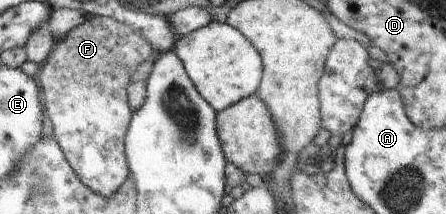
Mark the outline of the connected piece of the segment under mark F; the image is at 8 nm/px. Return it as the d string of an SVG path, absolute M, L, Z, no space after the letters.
M94 16L63 37L42 64L38 80L43 88L47 117L53 124L52 135L83 185L103 197L115 195L130 177L123 139L134 112L129 104L130 80L134 71L144 61L154 61L157 53L140 31L107 16Z

